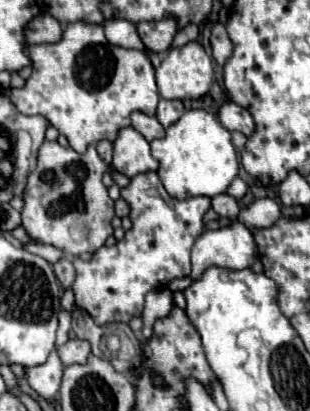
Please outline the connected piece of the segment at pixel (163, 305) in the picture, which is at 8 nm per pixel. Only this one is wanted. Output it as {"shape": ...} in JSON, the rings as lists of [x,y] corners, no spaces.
{"shape":[[[159,288],[159,290],[153,290],[145,296],[145,308],[143,308],[143,314],[141,314],[141,320],[143,320],[143,336],[145,340],[151,338],[153,334],[153,324],[159,320],[159,318],[165,318],[171,314],[175,302],[173,302],[173,292],[169,288]]]}

